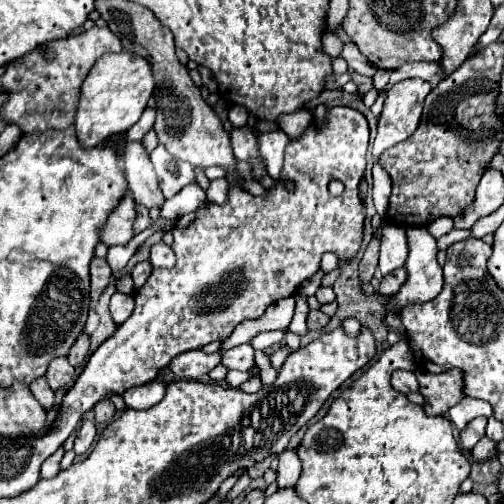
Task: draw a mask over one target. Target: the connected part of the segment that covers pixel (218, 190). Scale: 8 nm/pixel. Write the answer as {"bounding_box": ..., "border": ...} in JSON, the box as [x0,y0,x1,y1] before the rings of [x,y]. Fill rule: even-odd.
{"bounding_box":[207,178,229,204],"border":[[[217,178],[211,182],[211,186],[207,190],[207,200],[215,202],[215,204],[227,202],[227,190],[229,190],[229,182],[225,178]]]}

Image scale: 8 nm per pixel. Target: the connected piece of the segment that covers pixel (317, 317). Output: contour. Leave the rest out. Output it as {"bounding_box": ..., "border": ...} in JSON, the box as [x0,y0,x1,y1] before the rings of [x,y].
{"bounding_box":[307,310,329,330],"border":[[[309,310],[309,316],[307,316],[307,328],[309,330],[323,330],[329,322],[329,316],[323,314],[321,310]]]}

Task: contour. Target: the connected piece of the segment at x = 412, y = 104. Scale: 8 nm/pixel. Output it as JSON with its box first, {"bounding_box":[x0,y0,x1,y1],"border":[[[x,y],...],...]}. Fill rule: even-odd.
{"bounding_box":[373,78,431,160],"border":[[[407,78],[397,82],[385,98],[383,112],[379,116],[379,128],[373,142],[373,158],[379,160],[381,152],[407,140],[419,126],[423,102],[431,84],[421,78]]]}

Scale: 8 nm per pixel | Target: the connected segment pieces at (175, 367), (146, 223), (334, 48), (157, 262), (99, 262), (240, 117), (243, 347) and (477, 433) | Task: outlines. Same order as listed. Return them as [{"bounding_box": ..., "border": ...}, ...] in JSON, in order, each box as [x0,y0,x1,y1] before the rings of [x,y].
[{"bounding_box":[169,350,219,380],"border":[[[189,350],[181,356],[175,356],[169,364],[175,378],[185,380],[199,380],[201,376],[209,374],[219,364],[217,354],[205,354],[199,350]]]},{"bounding_box":[135,204,151,234],"border":[[[137,204],[137,220],[135,220],[135,234],[143,232],[145,228],[151,226],[151,218],[149,218],[149,210],[147,208],[141,208],[141,204]]]},{"bounding_box":[323,32,343,58],"border":[[[325,32],[323,36],[323,52],[329,54],[331,58],[337,58],[343,50],[343,40],[335,32]]]},{"bounding_box":[149,242,175,268],"border":[[[159,242],[159,244],[151,246],[149,262],[153,264],[153,268],[173,268],[175,266],[175,254],[165,242]]]},{"bounding_box":[91,258,111,302],"border":[[[103,258],[91,260],[91,300],[97,302],[105,286],[111,282],[111,268]]]},{"bounding_box":[229,106,249,128],"border":[[[231,106],[231,108],[229,108],[229,122],[231,122],[235,128],[247,126],[247,120],[249,120],[249,116],[247,116],[245,108],[241,108],[241,106]]]},{"bounding_box":[221,344,255,372],"border":[[[239,344],[235,348],[223,350],[221,354],[221,364],[227,370],[241,370],[241,372],[249,372],[249,368],[255,364],[253,360],[253,346],[251,344]]]},{"bounding_box":[459,418,487,450],"border":[[[473,418],[465,429],[459,435],[459,444],[463,450],[472,450],[476,443],[485,436],[485,426],[487,426],[487,418]]]}]

